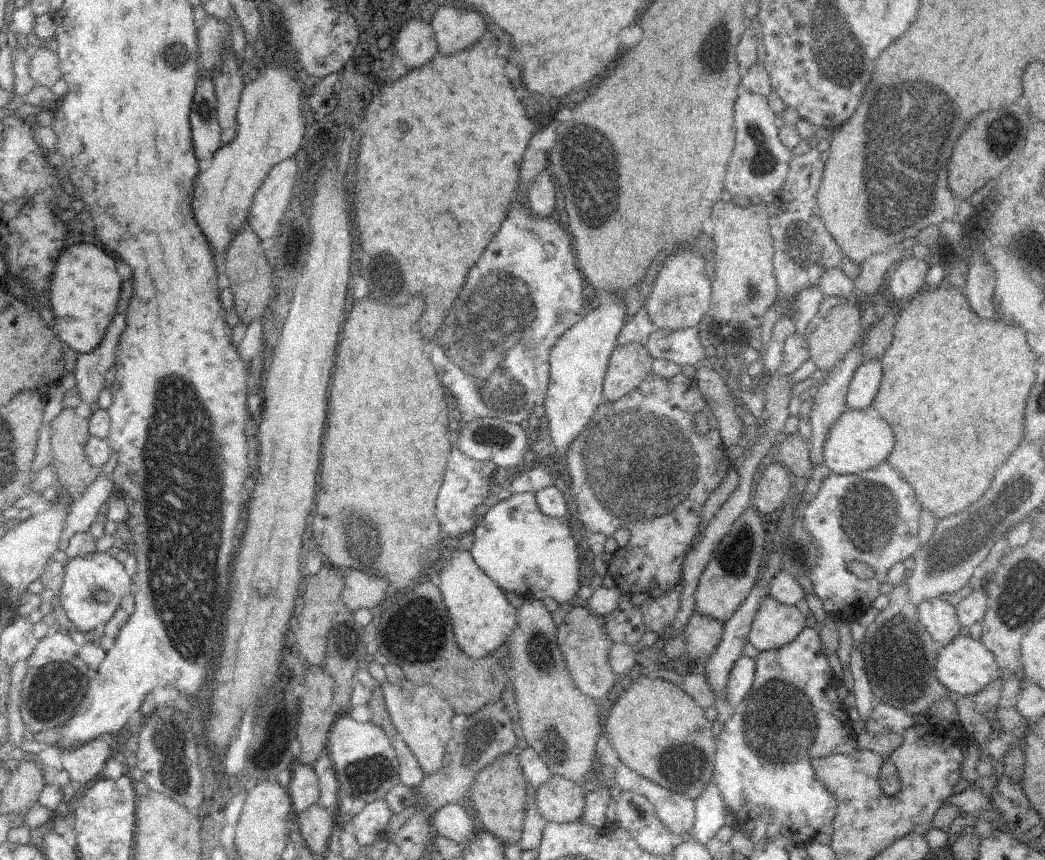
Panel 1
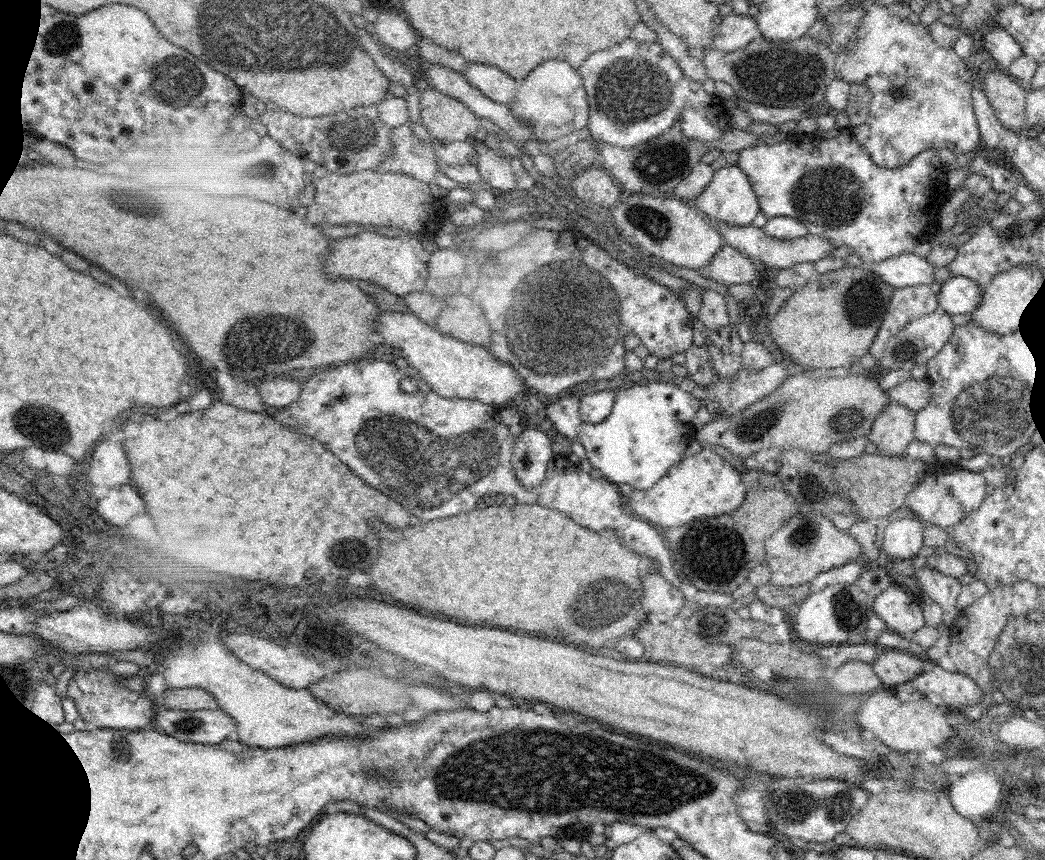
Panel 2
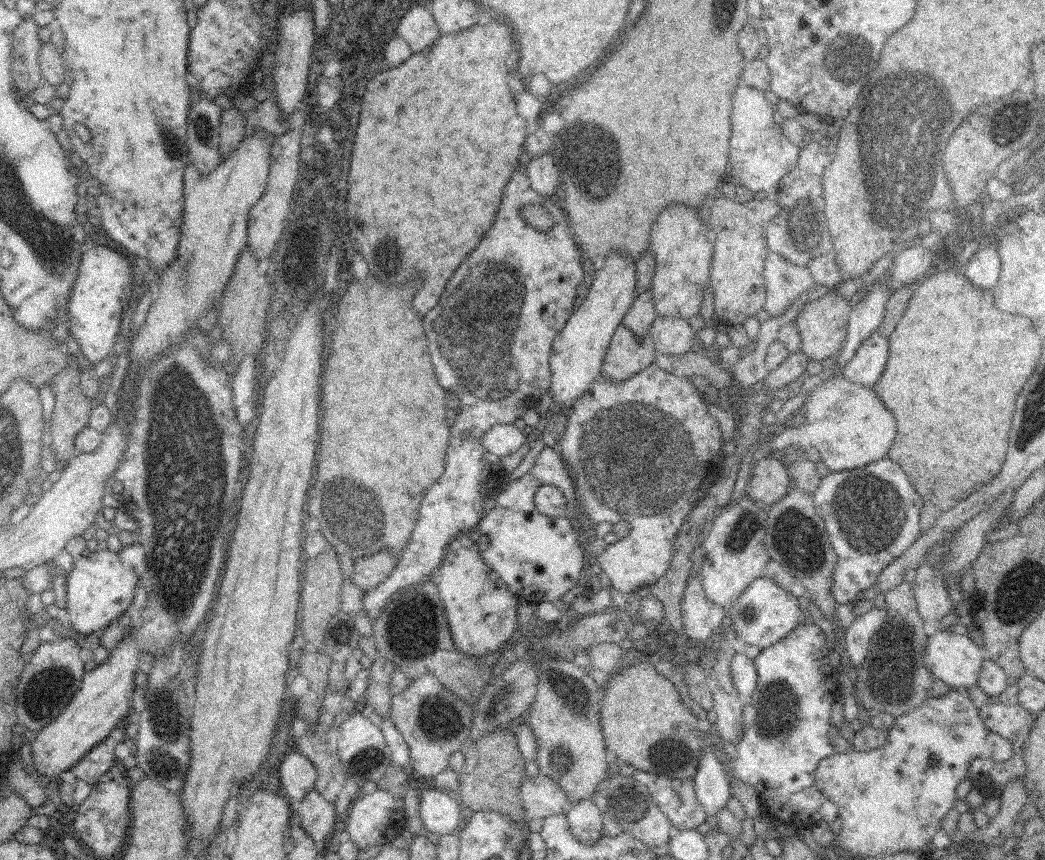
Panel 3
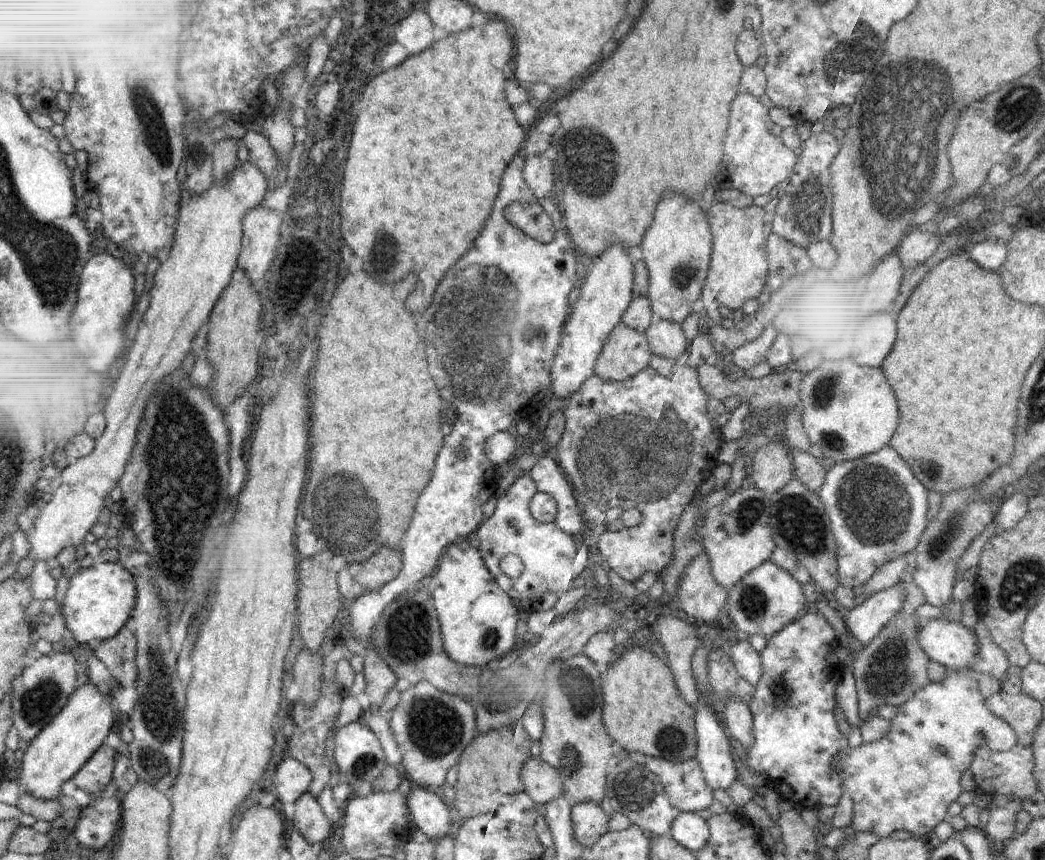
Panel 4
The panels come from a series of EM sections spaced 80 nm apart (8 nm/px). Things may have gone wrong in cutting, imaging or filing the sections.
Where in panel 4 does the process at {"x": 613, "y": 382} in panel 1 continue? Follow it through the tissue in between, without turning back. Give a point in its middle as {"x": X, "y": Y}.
{"x": 626, "y": 353}

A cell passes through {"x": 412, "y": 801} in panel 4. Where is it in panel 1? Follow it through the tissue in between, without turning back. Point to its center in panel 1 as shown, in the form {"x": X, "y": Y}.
{"x": 452, "y": 822}

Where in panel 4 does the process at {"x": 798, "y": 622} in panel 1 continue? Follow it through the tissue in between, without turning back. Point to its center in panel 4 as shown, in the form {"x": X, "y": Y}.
{"x": 767, "y": 601}

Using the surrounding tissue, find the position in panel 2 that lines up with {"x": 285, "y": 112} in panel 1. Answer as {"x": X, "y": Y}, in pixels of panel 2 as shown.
{"x": 187, "y": 642}

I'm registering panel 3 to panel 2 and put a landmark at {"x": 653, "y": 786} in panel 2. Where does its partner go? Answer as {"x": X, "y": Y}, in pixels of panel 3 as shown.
{"x": 178, "y": 587}

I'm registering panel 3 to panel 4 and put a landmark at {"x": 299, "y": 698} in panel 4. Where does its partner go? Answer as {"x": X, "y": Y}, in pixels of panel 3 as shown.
{"x": 303, "y": 689}

